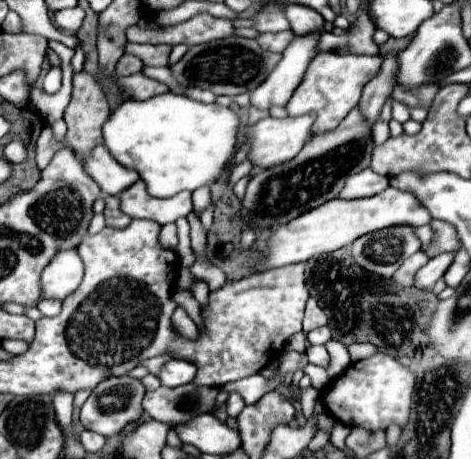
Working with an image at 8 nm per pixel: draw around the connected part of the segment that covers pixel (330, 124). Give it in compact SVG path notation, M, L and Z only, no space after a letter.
M320 53L312 59L300 87L296 87L292 99L286 105L290 117L300 117L306 113L316 113L316 121L312 125L312 135L322 131L332 131L340 125L340 121L358 105L362 87L378 73L382 57L368 57L368 55L334 55L334 53Z

